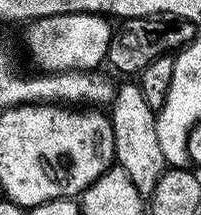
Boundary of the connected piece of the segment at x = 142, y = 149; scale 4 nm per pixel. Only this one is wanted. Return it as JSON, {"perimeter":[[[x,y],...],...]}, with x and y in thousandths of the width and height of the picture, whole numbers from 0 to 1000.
{"perimeter":[[[687,386],[592,391],[572,414],[572,456],[542,488],[552,600],[562,605],[562,698],[572,763],[642,809],[662,865],[721,921],[761,902],[761,865],[801,833],[801,809],[831,795],[841,767],[821,716],[801,716],[801,660],[781,660],[776,507],[721,474],[721,437],[701,437]]]}

